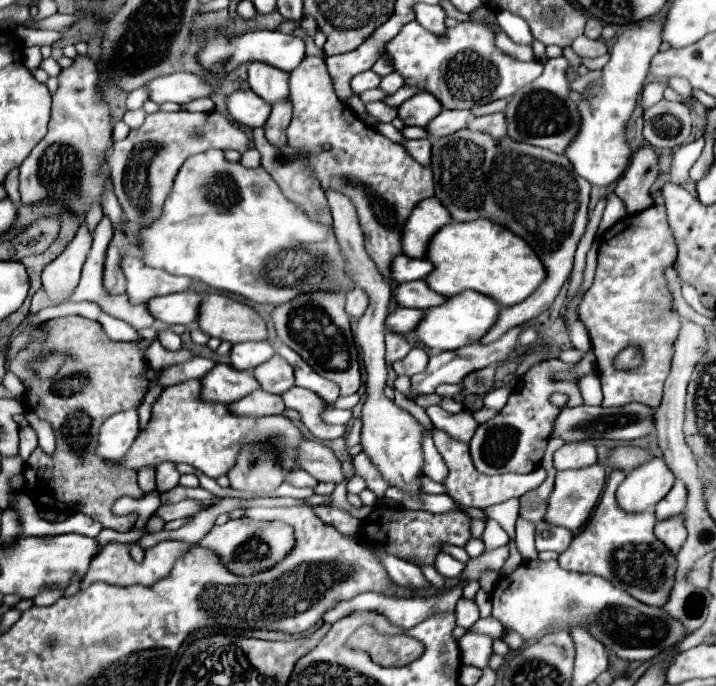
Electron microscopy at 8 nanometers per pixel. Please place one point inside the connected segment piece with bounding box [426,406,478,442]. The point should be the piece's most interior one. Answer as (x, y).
(461, 426)

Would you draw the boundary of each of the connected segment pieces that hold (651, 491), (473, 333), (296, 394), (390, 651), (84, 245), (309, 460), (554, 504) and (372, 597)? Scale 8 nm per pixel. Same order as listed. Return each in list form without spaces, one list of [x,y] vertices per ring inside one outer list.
[[[652,458],[646,464],[634,468],[620,484],[616,498],[626,512],[654,510],[654,506],[674,486],[674,474],[666,468],[662,458]]]
[[[466,290],[458,296],[448,298],[442,306],[428,308],[424,320],[414,330],[414,336],[418,338],[418,342],[422,342],[424,346],[428,346],[432,350],[440,350],[440,352],[458,350],[466,344],[478,342],[498,320],[498,314],[500,314],[500,304],[494,298],[478,294],[474,290]]]
[[[290,388],[290,392],[284,392],[282,394],[282,400],[286,404],[286,408],[294,408],[296,412],[300,412],[300,420],[302,424],[320,440],[332,440],[332,438],[340,438],[346,430],[346,426],[330,426],[330,424],[324,424],[320,420],[320,412],[324,410],[324,404],[322,400],[306,390],[306,388]]]
[[[358,628],[346,642],[348,648],[364,650],[370,654],[370,658],[380,666],[402,666],[414,662],[418,656],[422,656],[424,648],[418,640],[398,634],[398,636],[384,636],[378,634],[374,628]]]
[[[80,226],[76,238],[68,244],[68,248],[44,268],[42,286],[52,304],[66,302],[72,290],[78,286],[80,272],[88,256],[90,244],[92,244],[90,232],[86,230],[86,226]]]
[[[302,440],[298,446],[298,468],[312,474],[318,482],[342,482],[342,468],[340,460],[334,456],[334,452],[318,442]]]
[[[594,464],[590,468],[582,468],[582,470],[564,470],[556,474],[556,484],[554,490],[548,498],[548,508],[546,514],[542,516],[542,522],[550,522],[550,524],[558,524],[562,528],[568,528],[572,532],[578,532],[578,528],[582,528],[586,524],[586,520],[592,514],[592,508],[596,506],[604,484],[606,484],[606,464]]]
[[[458,584],[456,588],[438,592],[438,594],[428,596],[428,598],[418,598],[418,596],[414,596],[414,598],[394,598],[394,596],[380,596],[380,594],[374,594],[374,592],[364,592],[356,598],[352,598],[352,600],[340,602],[336,608],[328,610],[324,614],[324,622],[334,624],[334,622],[338,622],[338,620],[342,620],[342,618],[346,618],[354,612],[378,612],[378,614],[384,614],[390,624],[400,626],[400,628],[406,630],[406,628],[414,628],[414,624],[420,624],[420,620],[428,620],[430,616],[434,616],[438,612],[454,612],[458,598],[462,598],[462,588],[464,588],[464,584]]]

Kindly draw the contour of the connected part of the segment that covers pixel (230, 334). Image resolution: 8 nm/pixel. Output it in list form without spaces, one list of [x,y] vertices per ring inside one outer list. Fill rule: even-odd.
[[[204,294],[198,326],[208,336],[216,336],[232,344],[268,340],[264,318],[254,308],[222,294]]]

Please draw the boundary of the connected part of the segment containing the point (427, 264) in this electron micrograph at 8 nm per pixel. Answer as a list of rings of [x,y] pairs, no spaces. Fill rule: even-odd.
[[[398,256],[392,262],[392,276],[396,282],[410,282],[410,280],[422,280],[434,270],[432,262],[422,258],[422,260],[410,260],[408,256]]]

